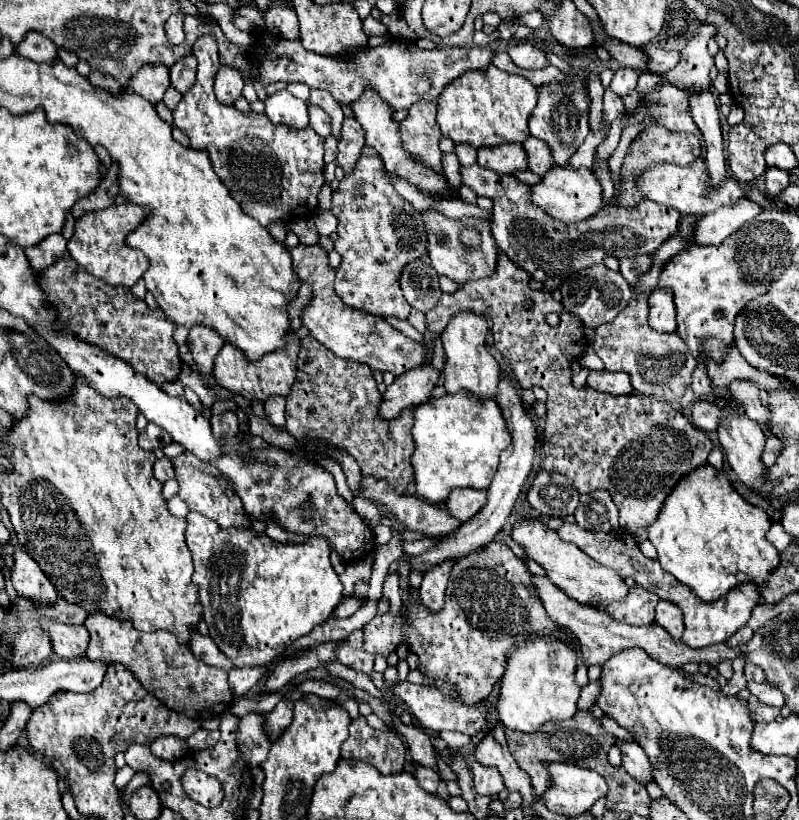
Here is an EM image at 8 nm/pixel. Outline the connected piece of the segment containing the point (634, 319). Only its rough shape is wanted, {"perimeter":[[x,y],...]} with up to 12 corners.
{"perimeter":[[648,299],[596,329],[608,371],[678,401],[696,369],[688,345],[648,325]]}

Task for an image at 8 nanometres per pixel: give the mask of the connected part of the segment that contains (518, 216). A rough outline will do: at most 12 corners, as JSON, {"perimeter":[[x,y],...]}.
{"perimeter":[[462,167],[494,201],[500,251],[558,289],[572,273],[650,255],[682,217],[644,199],[568,225],[514,175]]}

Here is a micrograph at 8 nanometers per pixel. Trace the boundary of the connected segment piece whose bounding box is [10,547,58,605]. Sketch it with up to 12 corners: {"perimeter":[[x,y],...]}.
{"perimeter":[[14,547],[10,579],[20,597],[40,605],[56,601],[56,589],[38,563]]}

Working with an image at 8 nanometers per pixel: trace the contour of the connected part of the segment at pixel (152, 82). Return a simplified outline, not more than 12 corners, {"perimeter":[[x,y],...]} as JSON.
{"perimeter":[[144,65],[130,89],[158,103],[170,87],[166,67]]}

